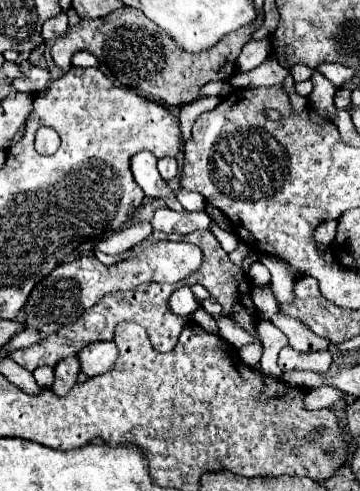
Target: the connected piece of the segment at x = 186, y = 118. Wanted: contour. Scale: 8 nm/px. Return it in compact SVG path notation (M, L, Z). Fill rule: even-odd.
M218 96L202 97L180 107L180 129L185 142L191 139L191 131L196 118L202 113L214 109L219 102L221 102L221 98Z

